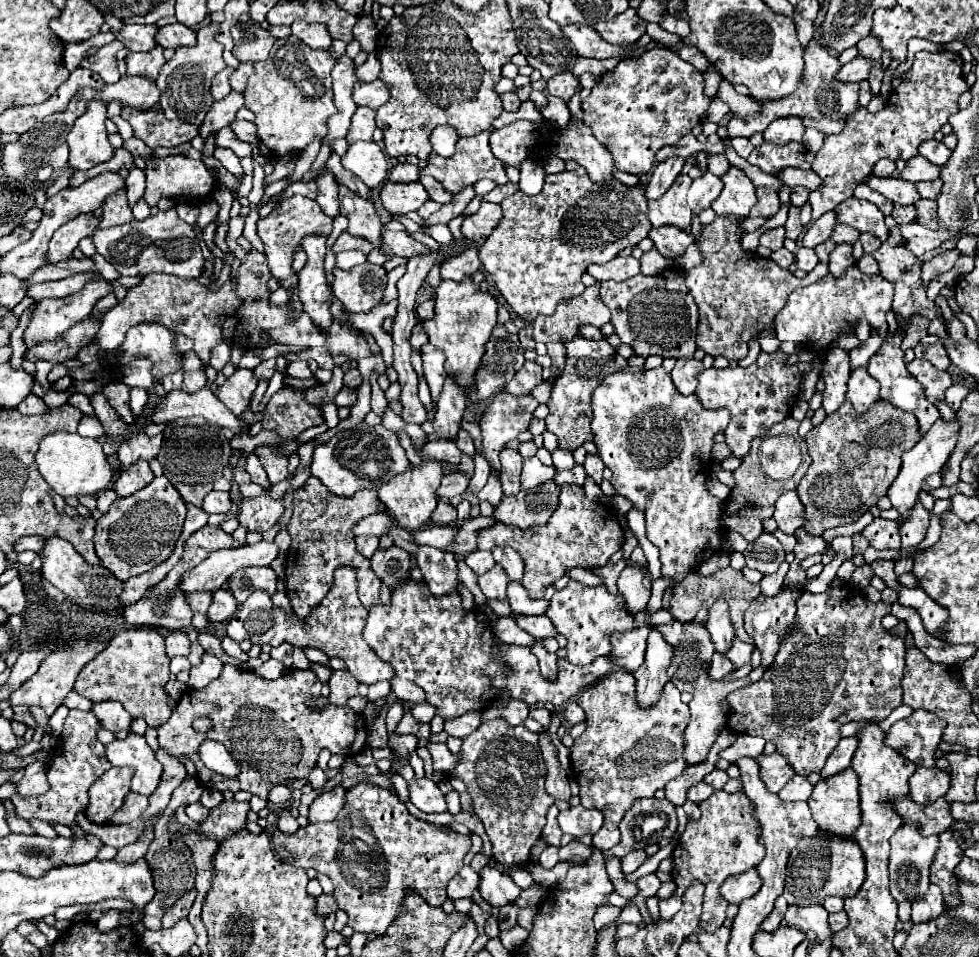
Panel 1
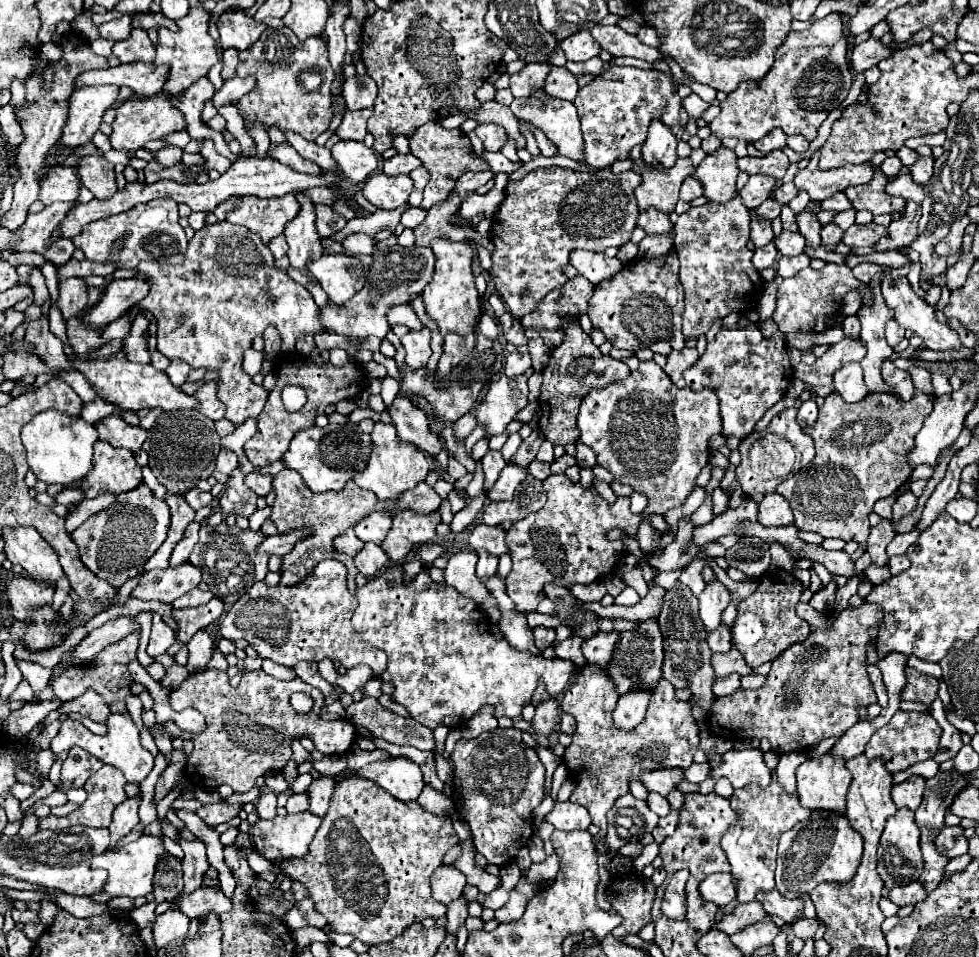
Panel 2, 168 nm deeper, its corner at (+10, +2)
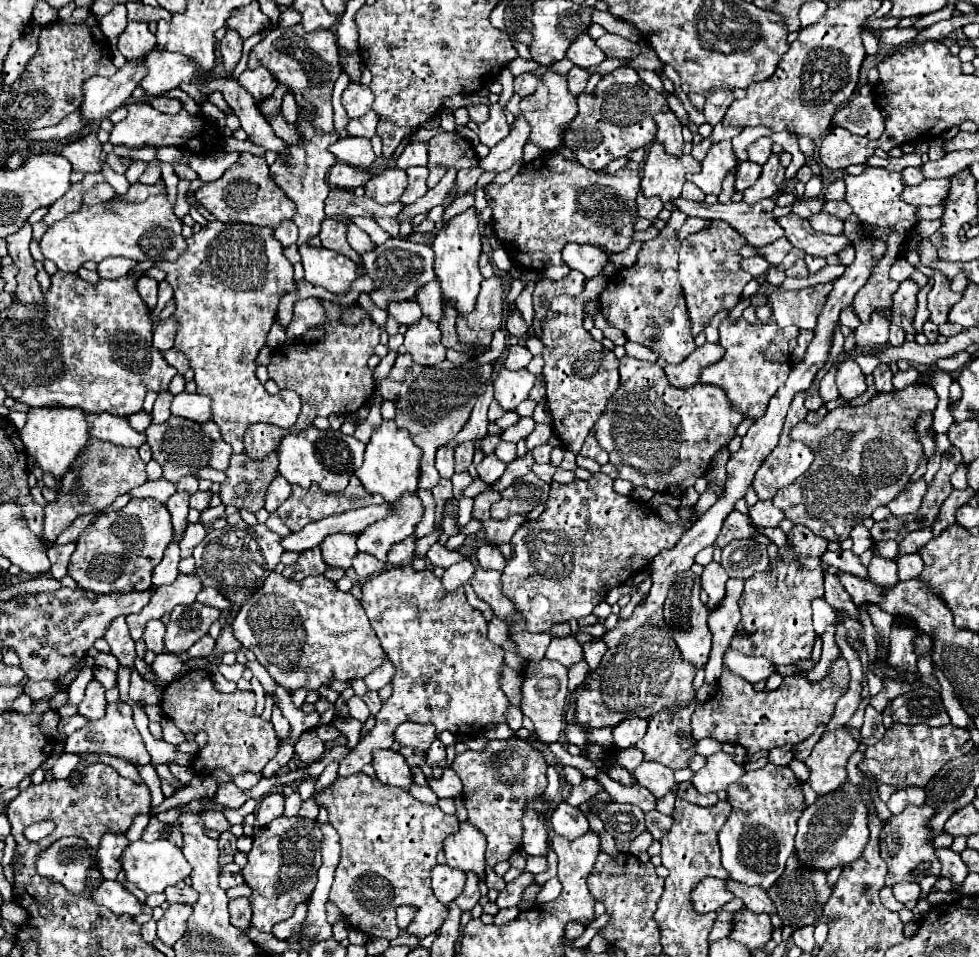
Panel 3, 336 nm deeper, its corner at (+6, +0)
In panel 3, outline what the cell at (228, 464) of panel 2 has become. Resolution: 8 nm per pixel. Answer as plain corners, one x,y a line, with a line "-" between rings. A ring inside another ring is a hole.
213,441
211,455
209,455
209,465
217,471
225,471
231,459
231,447
223,441

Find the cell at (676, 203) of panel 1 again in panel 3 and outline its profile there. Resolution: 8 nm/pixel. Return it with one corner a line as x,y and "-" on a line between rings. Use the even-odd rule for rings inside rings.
653,143
645,159
641,191
647,197
659,197
661,201
673,201
681,195
685,175
699,173
699,171
701,171
701,163
695,161
691,155
673,157
665,153
661,143

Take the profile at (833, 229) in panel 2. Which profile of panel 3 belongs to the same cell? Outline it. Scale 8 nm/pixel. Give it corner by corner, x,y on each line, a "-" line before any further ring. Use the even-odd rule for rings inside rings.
819,211
817,215
811,215
809,223
815,231
821,231
821,233
831,233
831,235
841,235
843,233
843,221
829,215
827,211

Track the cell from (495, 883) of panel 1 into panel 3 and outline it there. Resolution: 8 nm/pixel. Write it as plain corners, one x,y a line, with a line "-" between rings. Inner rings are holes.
461,821
457,835
445,839
443,851
449,867
457,867
465,873
473,871
485,879
485,837
473,823

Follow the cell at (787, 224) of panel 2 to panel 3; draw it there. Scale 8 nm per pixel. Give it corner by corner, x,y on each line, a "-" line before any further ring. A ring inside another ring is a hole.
793,213
779,217
777,223
785,229
787,239
793,247
799,247
805,253
815,255
815,257
835,255
841,249
845,249
849,243
849,239
845,235
825,235
825,233
813,231
813,227
809,225
807,219
801,219

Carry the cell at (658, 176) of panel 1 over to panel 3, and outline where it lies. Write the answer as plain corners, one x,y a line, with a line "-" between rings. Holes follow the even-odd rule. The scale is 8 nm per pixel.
665,111
665,113
657,113
655,115
655,123
659,127
655,141
665,145
665,151
669,155
681,155
681,147
683,147
683,135
681,135
681,121
675,117
673,111

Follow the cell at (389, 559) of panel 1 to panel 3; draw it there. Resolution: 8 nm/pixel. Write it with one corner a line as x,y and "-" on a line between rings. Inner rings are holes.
359,553
355,559
353,559
353,569
355,573
361,577
361,579
367,579
371,575
377,575
383,571
383,563
373,559
373,555
367,555
367,553

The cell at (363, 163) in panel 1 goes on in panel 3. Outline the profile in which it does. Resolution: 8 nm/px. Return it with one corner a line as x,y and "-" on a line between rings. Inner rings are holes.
345,137
339,139
337,143
333,143
329,147
329,151
343,163
353,165
353,167
361,167
361,169
369,169
375,161
375,153
371,149
371,141
369,139
357,139
357,137

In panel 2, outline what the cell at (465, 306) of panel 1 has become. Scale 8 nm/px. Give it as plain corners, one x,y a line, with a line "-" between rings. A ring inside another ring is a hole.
435,239
431,249
437,257
437,263
431,283
423,289
425,311
435,321
441,335
457,333
465,337
465,333
473,333
477,325
477,313
481,313
479,291
475,287
475,277
471,273
473,247
469,243
451,243
447,239

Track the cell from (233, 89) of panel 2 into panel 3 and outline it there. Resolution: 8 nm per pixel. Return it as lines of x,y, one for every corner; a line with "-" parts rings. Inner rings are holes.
257,67
257,69
247,69
245,73
239,75
239,83
255,97
261,99
265,95
271,95
277,87
277,81
273,79
273,75
269,73
269,69
265,67

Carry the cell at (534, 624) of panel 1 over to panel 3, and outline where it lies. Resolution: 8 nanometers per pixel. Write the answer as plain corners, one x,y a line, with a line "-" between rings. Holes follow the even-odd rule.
575,637
553,639
547,653
545,653
545,657
551,659
551,661
559,661
561,665
565,665
569,669
575,663
583,661
583,649
581,649
581,645
577,645

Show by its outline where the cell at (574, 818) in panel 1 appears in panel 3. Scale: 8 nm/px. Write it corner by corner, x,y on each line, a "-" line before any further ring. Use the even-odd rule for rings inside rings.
559,803
559,807
553,811
551,827
557,835
563,835
567,839
577,839
589,831
585,815
577,807
571,807
569,803

